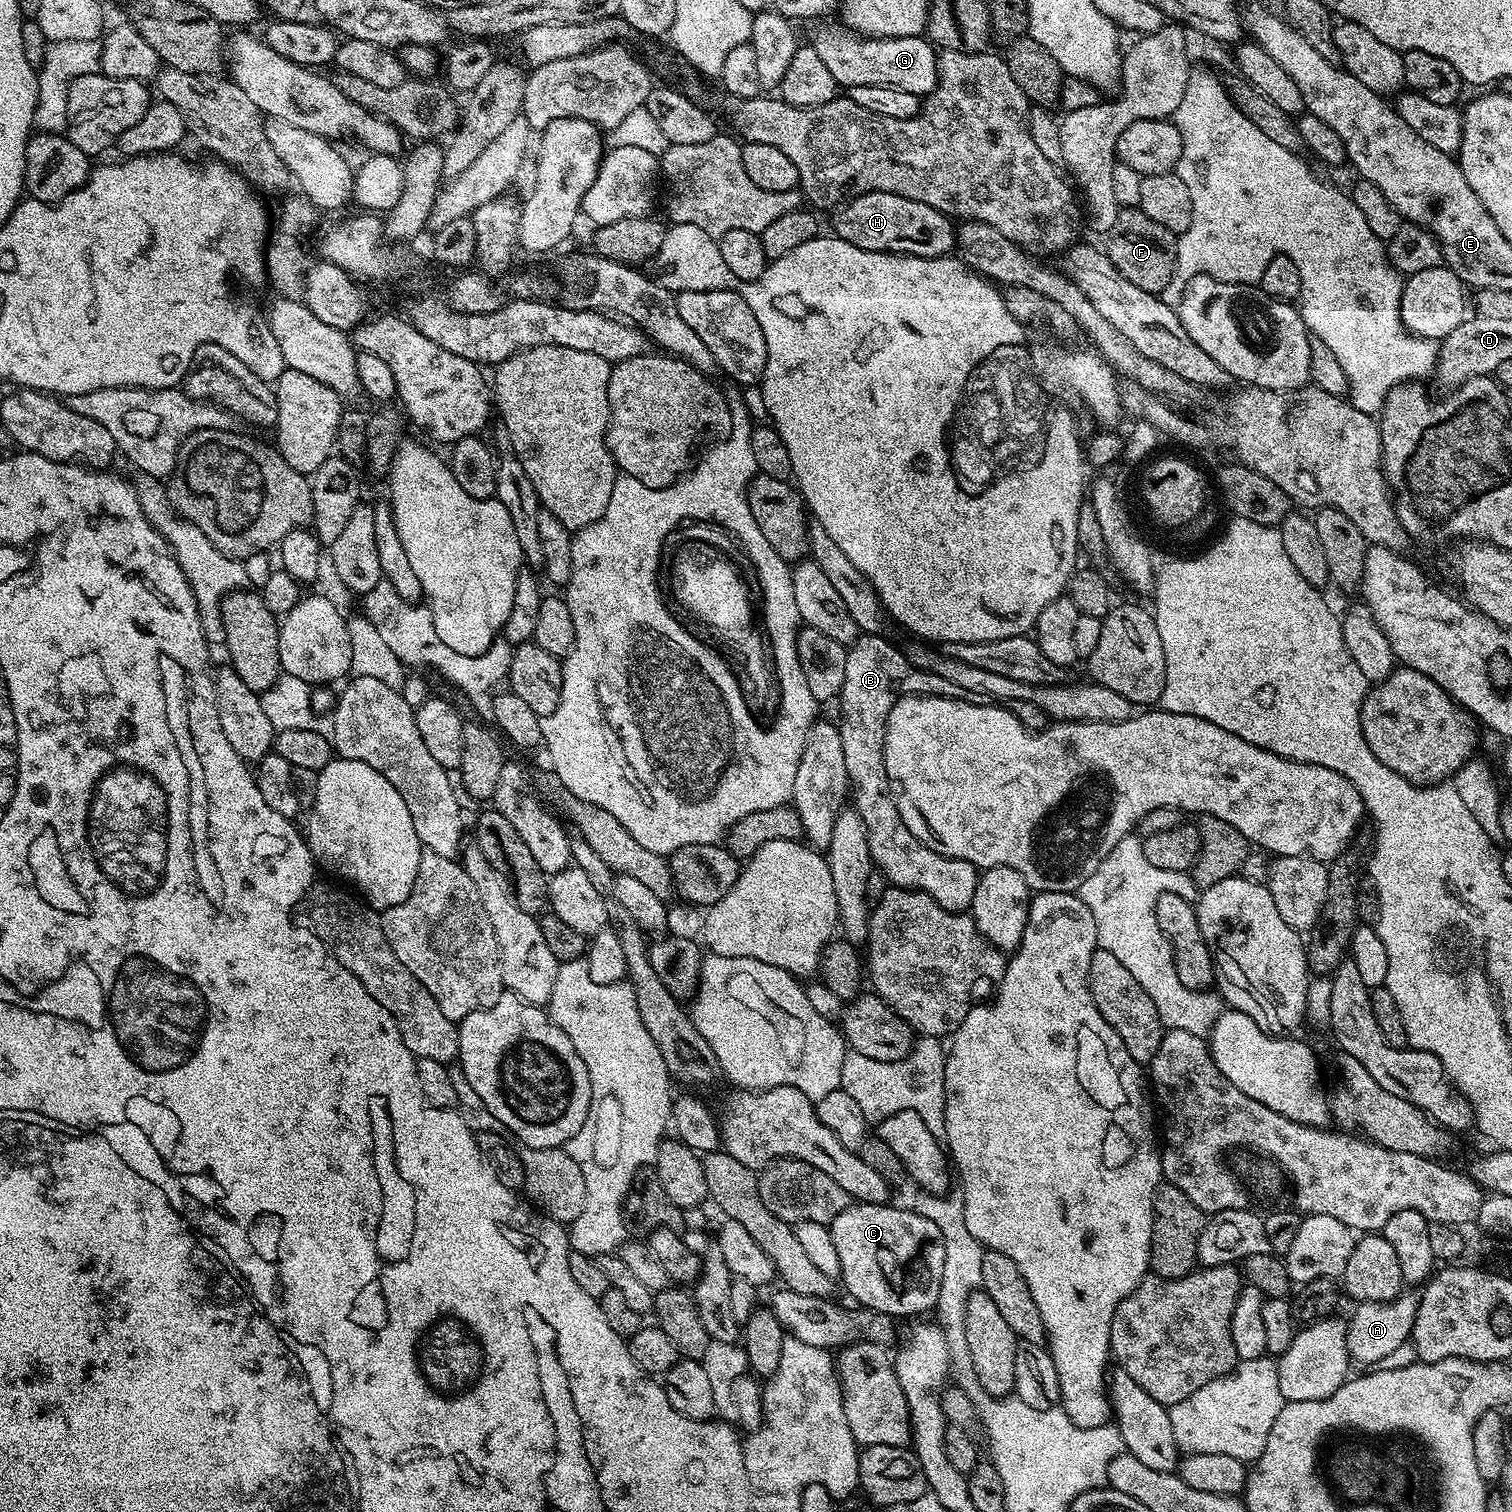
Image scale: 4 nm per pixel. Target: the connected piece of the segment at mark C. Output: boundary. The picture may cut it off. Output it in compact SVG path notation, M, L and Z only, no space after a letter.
M853 1203L846 1210L842 1210L842 1214L838 1214L838 1218L834 1218L830 1225L832 1233L832 1241L834 1242L834 1250L838 1250L838 1262L840 1263L839 1283L844 1283L844 1288L857 1301L855 1302L861 1308L867 1308L882 1316L891 1316L899 1318L899 1316L916 1316L919 1312L931 1313L938 1302L938 1294L942 1286L942 1274L944 1273L944 1263L946 1262L946 1246L942 1234L938 1230L938 1226L934 1226L934 1222L930 1222L930 1218L920 1215L919 1211L908 1208L892 1208L891 1203L886 1204L862 1204Z

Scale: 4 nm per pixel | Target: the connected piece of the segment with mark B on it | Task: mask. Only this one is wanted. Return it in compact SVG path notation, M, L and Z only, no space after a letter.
M864 634L848 648L844 689L838 697L838 731L842 754L846 758L850 796L856 799L856 813L862 822L866 822L872 863L883 872L889 885L925 892L938 902L938 906L951 912L967 913L975 896L976 865L935 852L912 833L902 822L898 806L894 803L894 788L884 765L884 727L888 725L888 715L898 699L896 688L909 684L912 690L940 690L945 687L945 682L931 670L914 668L907 655L899 652L886 637L884 634Z

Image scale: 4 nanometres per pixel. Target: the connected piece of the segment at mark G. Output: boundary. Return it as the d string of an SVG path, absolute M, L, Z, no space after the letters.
M843 27L820 28L810 40L811 47L818 50L826 70L834 74L837 85L847 90L854 86L894 86L898 90L910 90L921 98L936 89L938 52L924 36L910 38L861 38L857 33Z

